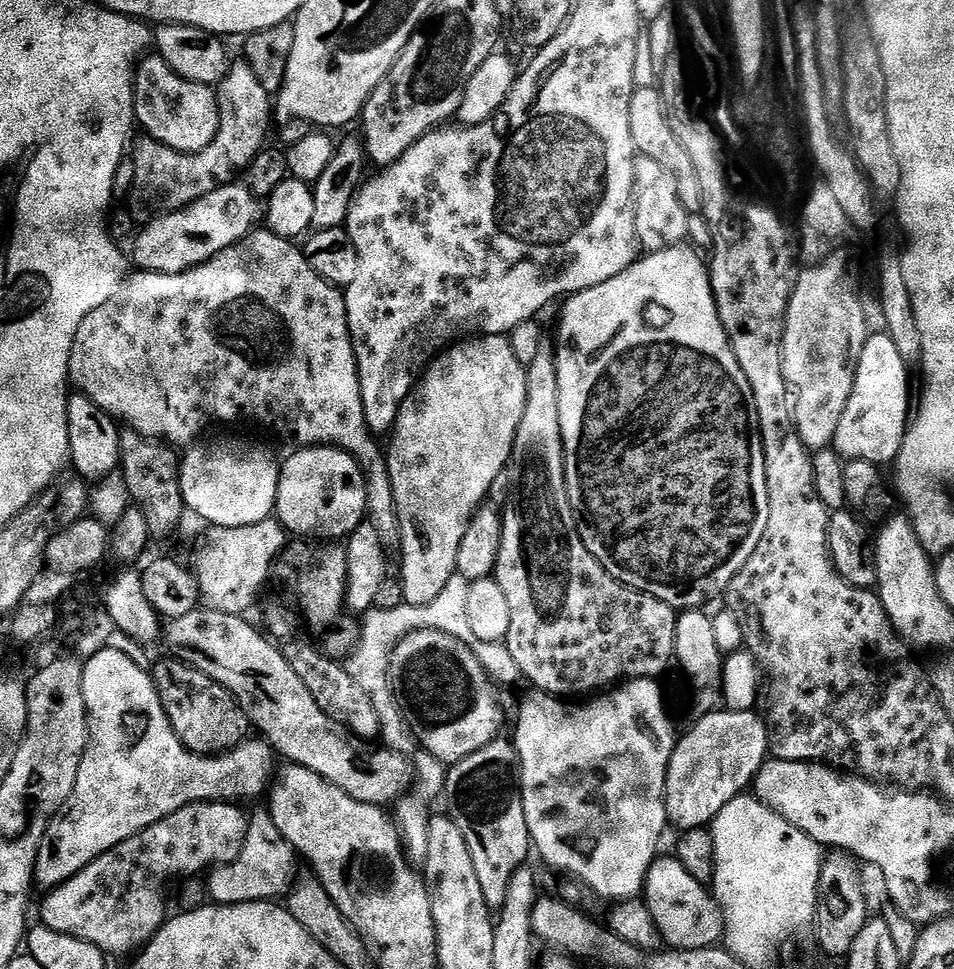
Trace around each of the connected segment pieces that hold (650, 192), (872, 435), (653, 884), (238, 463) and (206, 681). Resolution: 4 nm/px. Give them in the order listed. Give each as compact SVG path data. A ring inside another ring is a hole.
M637 155L634 162L634 186L636 192L632 195L632 209L637 245L645 253L651 254L660 252L663 248L677 247L681 242L687 241L684 239L688 236L690 213L684 209L678 198L678 186L671 172L654 162L654 158Z
M885 332L871 333L863 346L855 372L853 389L840 416L832 448L843 461L860 460L877 466L893 463L901 452L902 442L910 423L910 410L904 404L910 400L908 388L908 364L898 354L898 350Z
M661 855L653 862L644 880L642 900L648 905L656 929L660 931L661 941L669 949L698 950L721 943L724 916L720 913L720 905L716 903L713 893L699 884L694 874L690 874L690 870L686 870L675 855Z
M192 446L183 453L180 462L180 485L185 509L205 520L213 528L254 526L254 522L269 519L275 513L280 481L280 464L264 452L219 452L216 448Z
M183 659L160 660L150 675L156 683L158 698L174 726L174 734L188 749L199 756L215 756L233 752L238 745L245 743L250 736L248 715L242 706L214 678L193 668Z

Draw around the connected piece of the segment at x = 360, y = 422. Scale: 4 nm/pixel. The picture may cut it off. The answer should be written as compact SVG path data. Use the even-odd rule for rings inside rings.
M253 230L228 249L222 249L208 261L182 273L133 271L114 294L114 298L98 306L98 310L86 314L82 326L78 326L78 334L74 338L70 354L68 378L71 387L79 395L90 398L113 420L147 440L163 442L169 446L195 445L199 441L196 439L207 430L208 424L214 423L215 420L220 424L236 424L239 420L245 420L248 424L261 424L264 428L273 428L274 431L281 432L286 439L293 440L296 446L340 448L350 453L364 472L364 479L368 482L368 512L371 515L384 516L387 512L389 515L394 509L394 490L390 482L388 458L382 444L380 448L379 442L376 441L379 439L369 432L362 406L360 375L348 329L344 292L329 280L323 280L310 266L310 262L306 262L303 251L293 241L278 234L267 230Z

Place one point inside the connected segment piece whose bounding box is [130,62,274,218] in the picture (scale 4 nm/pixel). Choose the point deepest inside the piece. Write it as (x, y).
(166, 180)

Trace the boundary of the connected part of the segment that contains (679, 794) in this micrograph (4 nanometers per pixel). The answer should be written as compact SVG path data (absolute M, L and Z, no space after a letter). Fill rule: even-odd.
M717 710L706 717L695 721L688 733L681 735L676 742L676 748L670 758L666 790L664 791L664 805L668 815L668 823L674 829L680 828L681 833L695 828L711 825L716 815L726 807L735 796L741 795L744 788L755 781L760 773L760 767L769 755L768 725L754 714L755 711L734 712L731 710Z

